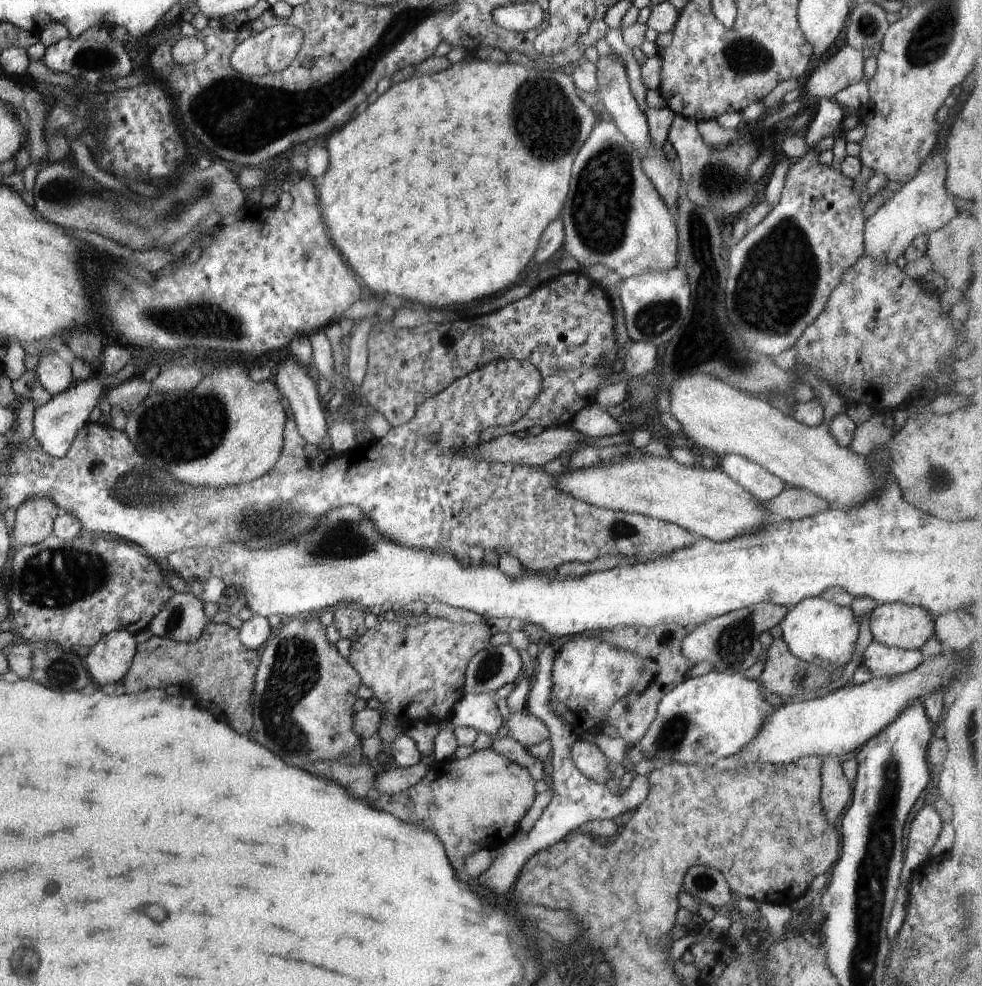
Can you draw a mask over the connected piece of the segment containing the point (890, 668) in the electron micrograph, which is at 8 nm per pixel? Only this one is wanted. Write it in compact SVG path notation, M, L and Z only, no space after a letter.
M874 640L864 650L862 660L873 678L906 674L923 662L920 649L889 647Z

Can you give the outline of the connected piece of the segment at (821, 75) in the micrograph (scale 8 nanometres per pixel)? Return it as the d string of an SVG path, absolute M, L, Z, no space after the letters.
M846 45L822 64L815 63L809 69L804 90L819 100L841 98L846 87L862 80L866 60L862 53Z

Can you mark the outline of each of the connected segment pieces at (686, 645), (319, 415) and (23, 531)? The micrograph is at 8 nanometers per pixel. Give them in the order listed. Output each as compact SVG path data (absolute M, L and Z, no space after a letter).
M760 603L710 619L689 630L681 640L681 653L694 665L710 662L716 672L742 675L771 645L774 638L769 630L778 626L788 611L787 607Z
M292 356L283 360L278 367L278 371L272 378L282 396L287 399L294 414L299 433L308 444L314 444L324 449L325 438L328 437L328 427L331 421L326 405L322 403L318 396L318 388L308 371L300 363L297 363Z
M30 497L16 509L15 525L11 530L14 544L32 546L53 534L53 522L62 512L50 497Z

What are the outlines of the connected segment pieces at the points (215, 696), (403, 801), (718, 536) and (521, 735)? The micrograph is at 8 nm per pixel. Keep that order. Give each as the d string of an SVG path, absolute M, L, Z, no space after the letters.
M208 622L195 643L177 643L170 639L151 637L143 643L137 644L132 666L123 678L126 695L159 688L161 679L172 678L174 685L184 688L200 707L209 709L214 716L234 726L234 730L241 735L248 735L253 728L251 711L252 694L255 687L255 676L259 665L259 652L246 648L239 639L239 630L229 624Z
M489 747L474 751L463 759L452 758L444 762L434 762L420 782L393 795L382 793L371 805L379 811L394 815L398 820L417 823L425 831L430 830L441 840L456 876L461 881L470 882L474 879L466 873L466 858L482 848L494 851L518 832L518 822L530 810L535 798L534 784L535 780L529 776L526 768L504 758Z
M629 455L619 459L618 463L599 463L595 467L583 467L577 471L563 471L556 474L557 485L565 493L571 494L588 504L600 508L643 514L647 517L672 523L688 532L697 534L697 538L706 537L716 542L730 541L742 535L758 533L767 522L767 510L740 484L716 468L704 469L702 466L687 467L672 457L639 456L630 459Z
M528 711L510 713L507 725L508 735L523 747L540 744L549 740L551 735L544 722Z

